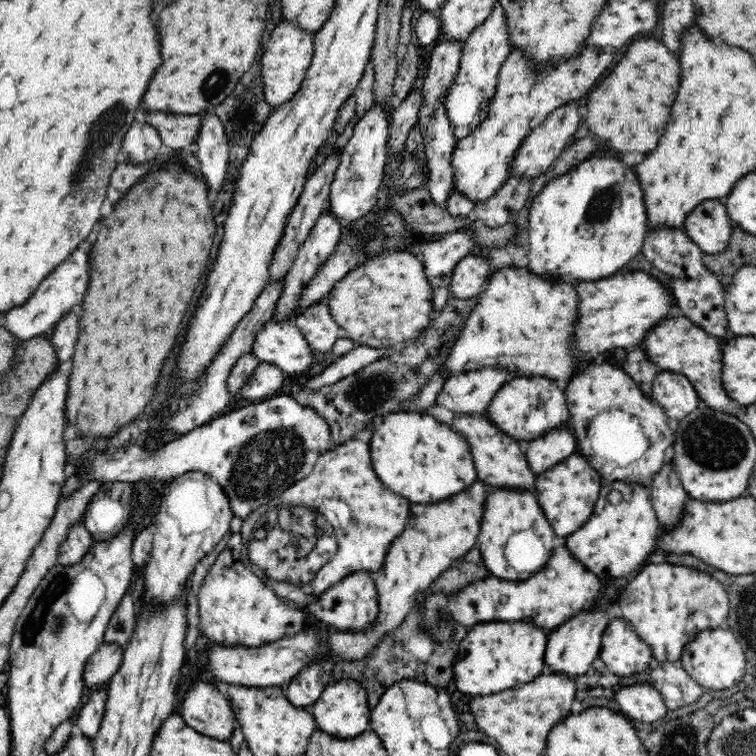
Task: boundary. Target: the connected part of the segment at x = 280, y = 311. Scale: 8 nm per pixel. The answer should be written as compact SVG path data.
M326 207L324 212L320 215L320 218L316 220L314 228L311 228L306 240L300 245L296 261L284 279L284 290L282 290L282 294L278 297L273 320L286 320L297 310L296 306L300 304L298 300L300 300L305 287L312 281L315 273L326 263L330 254L334 253L336 244L338 244L340 236L342 236L340 228L342 228L342 221L327 210Z

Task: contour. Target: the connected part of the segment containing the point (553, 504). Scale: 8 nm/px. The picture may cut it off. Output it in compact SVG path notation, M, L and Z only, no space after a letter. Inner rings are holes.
M579 451L571 454L564 462L538 474L535 480L537 500L558 537L564 539L588 522L599 498L602 486L600 477L601 474L590 466L586 457Z

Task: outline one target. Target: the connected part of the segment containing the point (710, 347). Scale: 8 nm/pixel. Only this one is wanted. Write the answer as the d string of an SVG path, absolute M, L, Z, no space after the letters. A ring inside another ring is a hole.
M676 314L650 330L646 334L646 340L640 344L644 348L646 357L654 364L658 365L659 370L674 371L686 376L694 386L701 403L708 405L712 410L720 410L724 414L739 416L740 406L730 399L722 383L722 344L718 342L718 337L712 336L702 327L691 322L682 314Z

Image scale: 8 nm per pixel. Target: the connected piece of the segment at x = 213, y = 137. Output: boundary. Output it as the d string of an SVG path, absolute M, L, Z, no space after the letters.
M200 115L200 132L195 140L198 144L197 159L208 188L216 193L226 178L229 164L228 139L224 125L216 115Z

